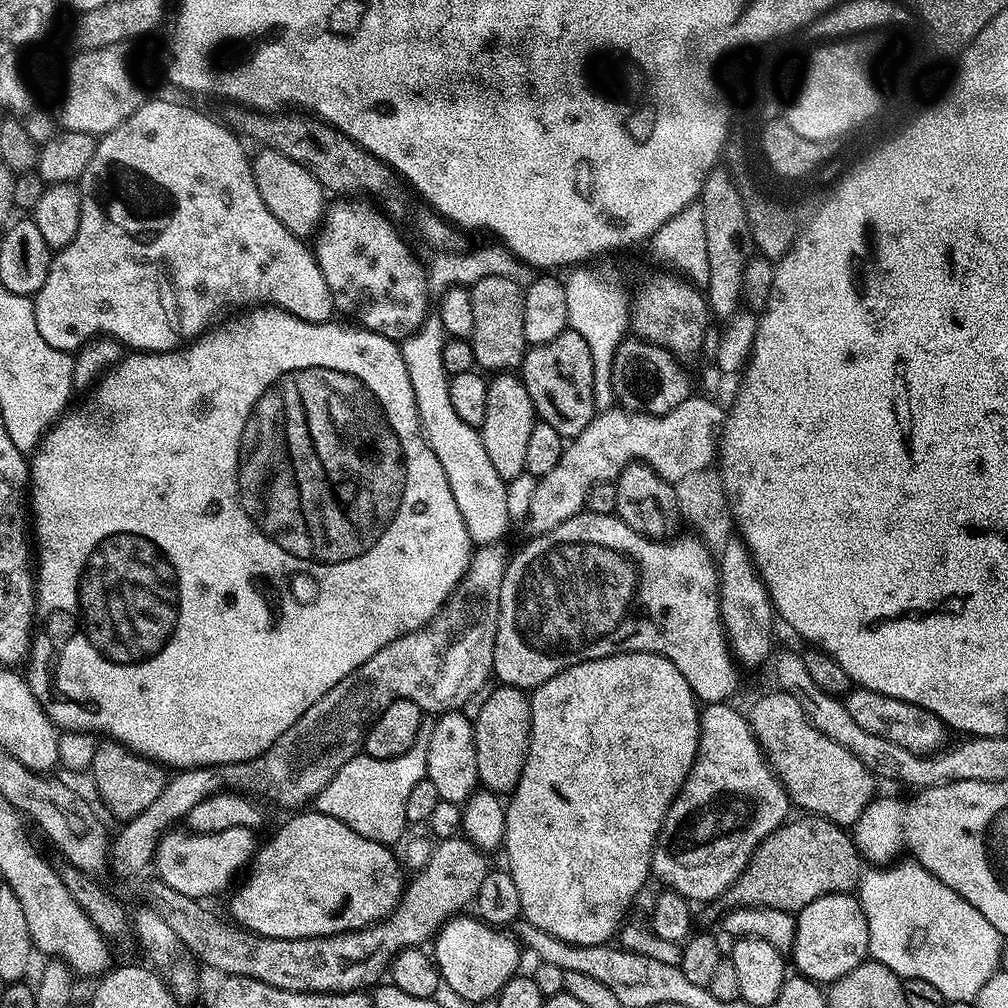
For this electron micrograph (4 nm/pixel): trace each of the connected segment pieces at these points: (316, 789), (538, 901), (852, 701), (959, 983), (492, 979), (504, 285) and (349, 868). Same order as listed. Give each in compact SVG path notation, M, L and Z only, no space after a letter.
M503 543L481 544L473 551L466 570L456 588L448 595L448 600L434 616L430 618L418 630L408 632L398 637L394 642L382 646L374 658L362 662L358 670L354 670L338 686L334 686L270 750L258 757L257 760L247 760L237 764L217 764L215 768L185 768L177 771L176 776L165 783L162 794L142 810L133 820L127 821L120 833L115 833L110 844L110 856L116 860L128 872L140 872L144 867L151 865L157 844L176 823L180 824L186 816L198 806L206 802L211 796L219 796L224 793L243 794L248 798L257 796L260 800L269 800L280 808L292 808L288 810L300 810L304 804L311 801L322 791L328 783L350 762L355 756L361 755L364 747L366 734L371 730L372 723L378 719L386 709L399 700L414 702L421 713L443 714L463 709L464 703L487 682L488 676L493 675L492 663L494 662L494 642L498 630L498 614L500 613L500 591L502 590L502 578L508 568L509 553L504 553Z
M618 652L615 656L578 662L542 682L531 689L532 729L524 769L516 788L510 793L504 817L503 851L508 851L507 872L514 878L514 886L518 886L518 898L522 898L520 911L523 919L533 923L538 930L545 931L558 940L570 944L590 946L591 944L607 944L617 935L618 929L625 923L624 915L628 907L636 900L636 895L650 880L652 870L652 851L656 845L656 836L660 833L662 822L668 813L668 807L682 790L690 770L694 766L694 758L700 741L700 708L690 690L690 682L682 678L682 670L674 666L664 656L649 652Z
M853 687L844 700L846 710L854 717L854 722L862 726L870 734L878 734L894 746L902 746L902 750L910 750L919 756L931 756L941 751L950 735L950 729L930 710L922 706L914 706L910 702L902 702L898 698L890 698L886 694L878 694L874 690Z
M895 863L887 868L868 870L860 877L858 899L866 914L868 923L868 956L882 962L894 974L904 980L922 978L942 990L945 1001L975 1000L978 990L990 982L990 978L1000 968L1000 950L1002 937L1000 932L986 922L970 902L966 902L946 882L942 882L932 872L927 872L922 865Z
M456 916L437 933L432 949L441 979L444 979L460 996L472 1002L495 997L506 981L517 973L520 954L517 941L511 936L500 933L491 925L470 916Z
M482 278L471 285L470 291L474 306L474 330L470 339L477 365L481 369L489 368L489 373L492 374L519 369L524 363L524 354L530 347L526 330L522 326L522 289L510 282L510 278Z
M300 810L292 816L268 841L259 845L247 873L248 881L232 900L232 916L240 928L266 938L314 938L333 936L339 932L353 932L375 921L368 908L368 880L372 880L372 852L368 852L370 838L362 838L346 822L330 818L315 810Z

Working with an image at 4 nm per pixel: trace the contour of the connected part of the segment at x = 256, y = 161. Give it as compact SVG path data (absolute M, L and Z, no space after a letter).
M261 147L257 156L251 157L254 186L258 186L258 194L262 202L297 238L309 237L320 222L326 207L326 189L298 162L286 158L286 154L276 152L272 148Z

